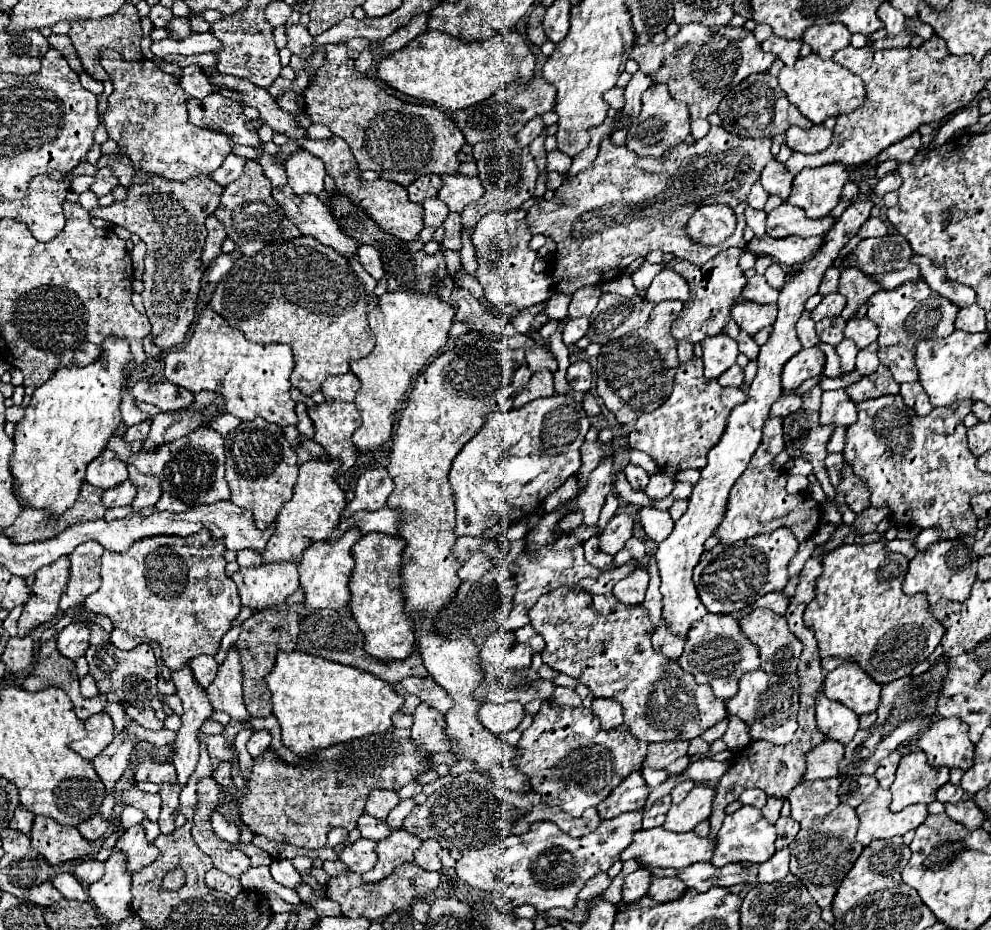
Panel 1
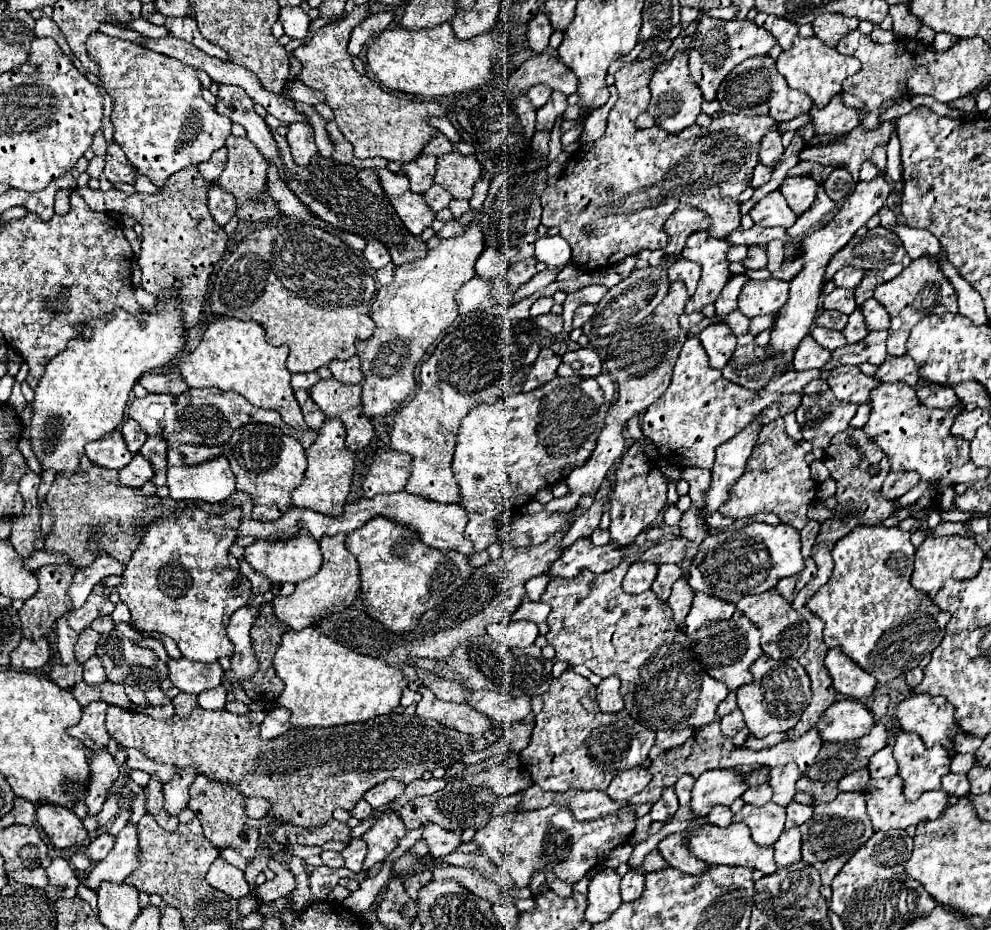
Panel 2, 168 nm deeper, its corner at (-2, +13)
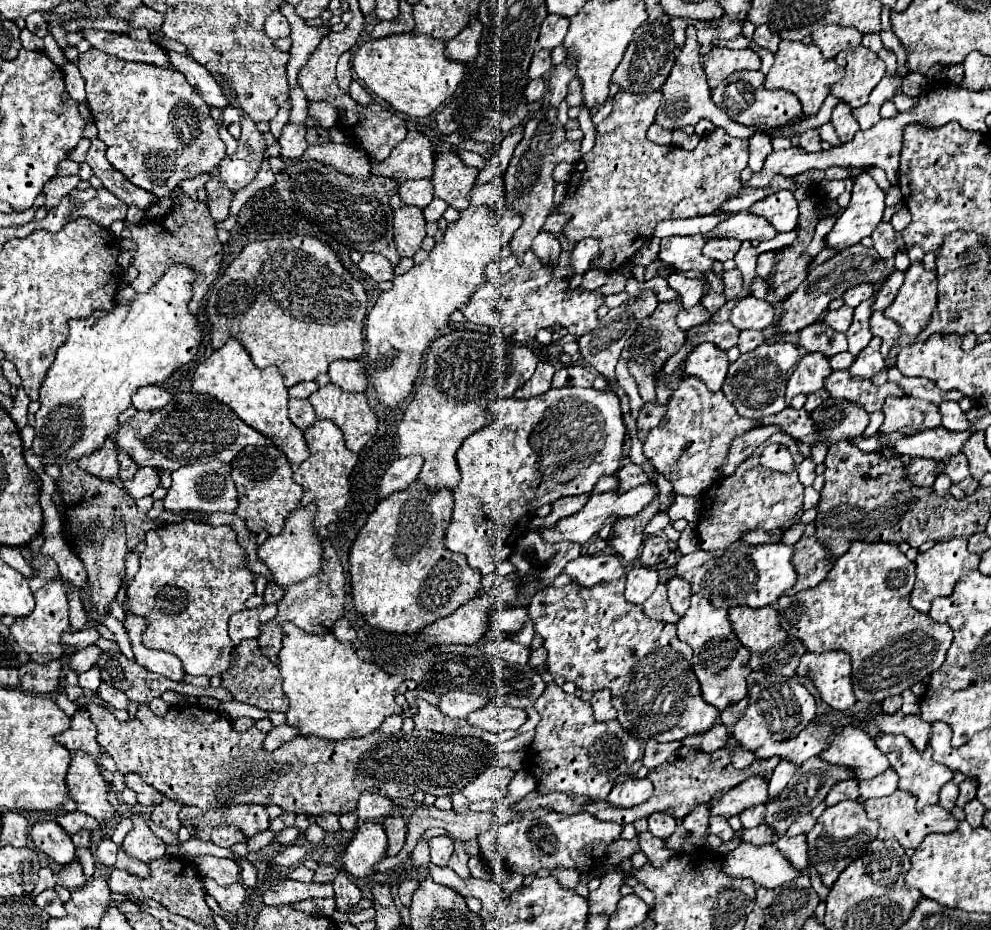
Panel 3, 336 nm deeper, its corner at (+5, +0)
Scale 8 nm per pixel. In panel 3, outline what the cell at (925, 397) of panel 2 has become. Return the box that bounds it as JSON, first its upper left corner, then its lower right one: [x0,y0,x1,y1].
[940,401,974,431]

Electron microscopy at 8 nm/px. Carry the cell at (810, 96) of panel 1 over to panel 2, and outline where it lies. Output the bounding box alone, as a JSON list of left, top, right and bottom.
[777,36,861,108]

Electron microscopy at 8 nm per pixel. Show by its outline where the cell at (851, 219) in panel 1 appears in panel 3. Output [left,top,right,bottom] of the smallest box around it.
[826,173,884,249]

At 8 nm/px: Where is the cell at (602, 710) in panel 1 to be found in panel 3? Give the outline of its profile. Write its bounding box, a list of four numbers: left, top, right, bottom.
[590,689,616,721]

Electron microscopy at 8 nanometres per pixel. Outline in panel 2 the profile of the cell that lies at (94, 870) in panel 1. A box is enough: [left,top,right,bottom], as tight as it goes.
[87,834,115,862]

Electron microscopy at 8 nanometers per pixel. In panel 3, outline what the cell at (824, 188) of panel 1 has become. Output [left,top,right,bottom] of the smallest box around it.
[750,191,798,233]

